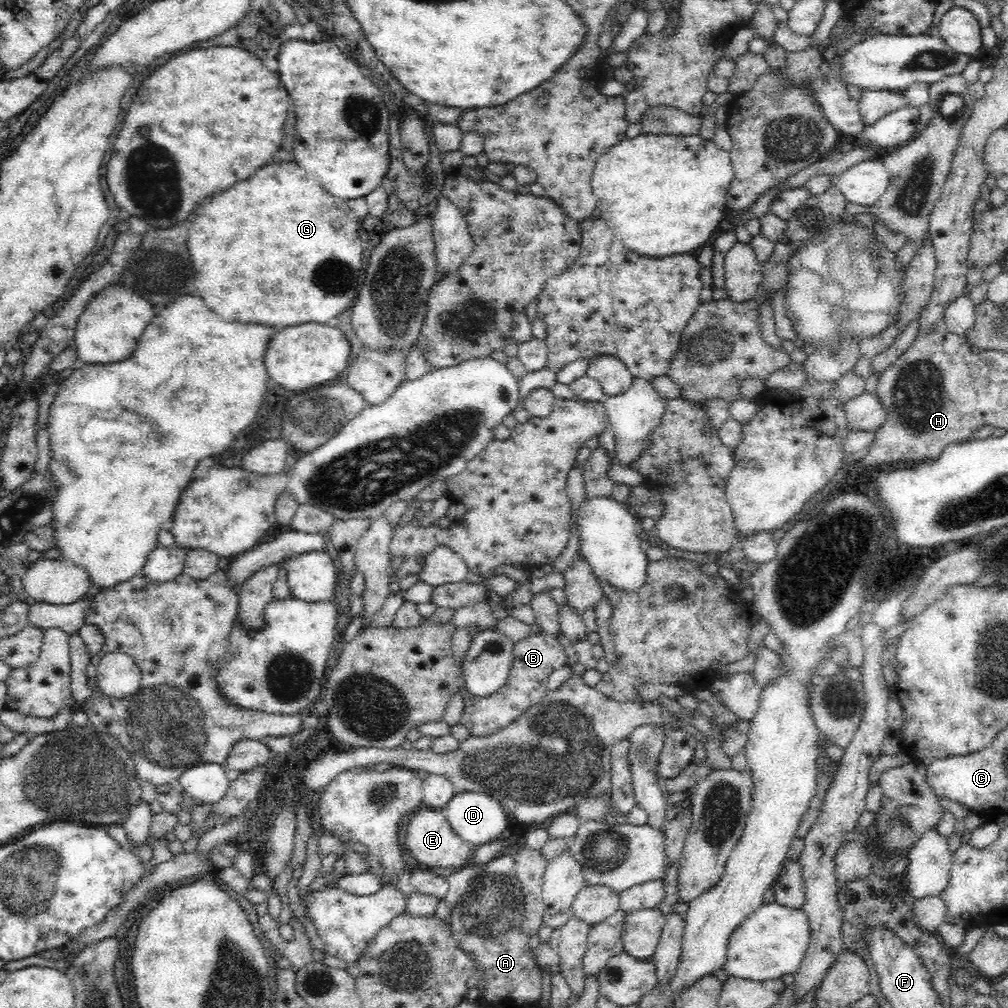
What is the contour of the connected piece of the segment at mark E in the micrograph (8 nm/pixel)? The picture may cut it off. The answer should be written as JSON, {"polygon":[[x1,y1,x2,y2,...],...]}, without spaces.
{"polygon":[[424,806,424,810,416,812,410,820,408,820,408,830,406,830,406,850,412,852,412,856,420,862,426,864,428,870,439,868,454,868,456,870,463,869,472,865,473,854,476,851,472,844,468,844,462,840,456,832,453,831,452,825,441,810,428,810,428,806]]}

